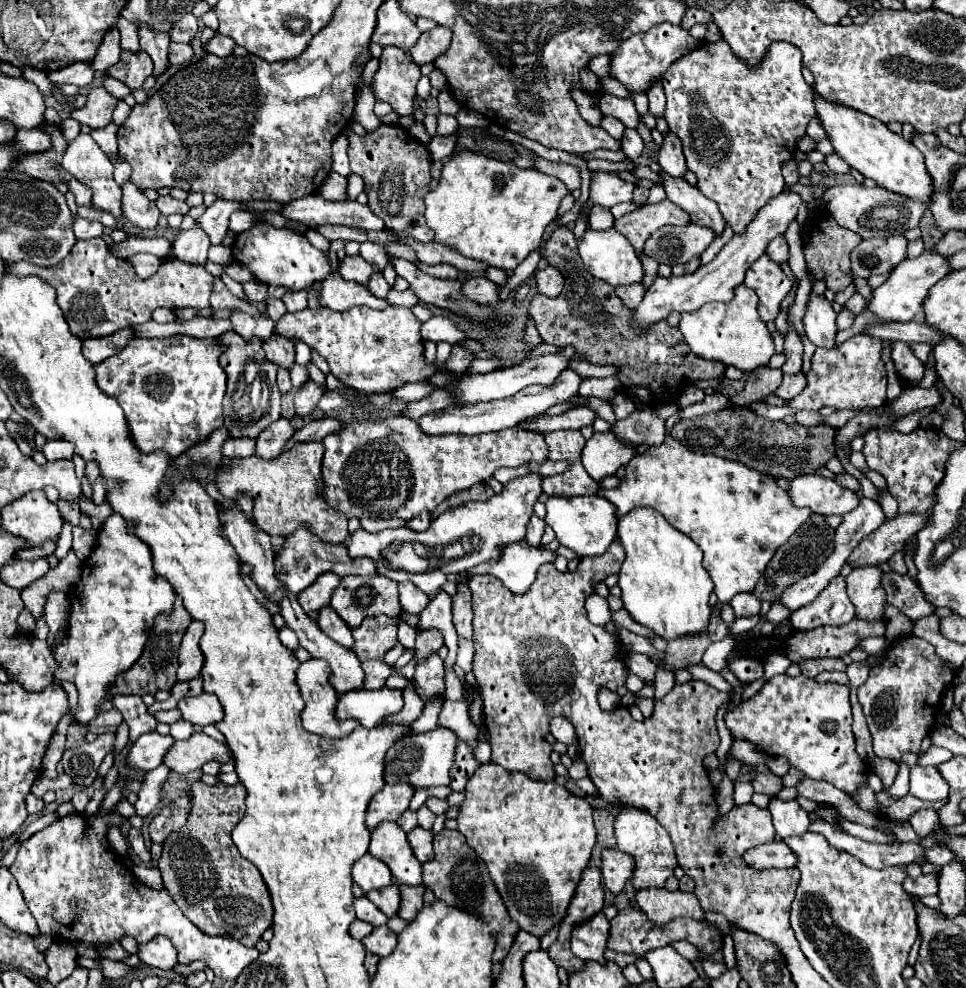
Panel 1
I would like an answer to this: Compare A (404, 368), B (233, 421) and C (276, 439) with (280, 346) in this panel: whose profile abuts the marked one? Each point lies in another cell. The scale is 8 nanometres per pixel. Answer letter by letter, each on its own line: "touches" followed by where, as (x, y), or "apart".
A: touches (283, 336)
B: touches (265, 355)
C: apart

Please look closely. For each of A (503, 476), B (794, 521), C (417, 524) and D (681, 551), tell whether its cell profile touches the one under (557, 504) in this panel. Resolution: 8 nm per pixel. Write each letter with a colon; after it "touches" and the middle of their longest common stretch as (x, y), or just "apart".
A: apart
B: touches (610, 502)
C: apart
D: touches (617, 526)

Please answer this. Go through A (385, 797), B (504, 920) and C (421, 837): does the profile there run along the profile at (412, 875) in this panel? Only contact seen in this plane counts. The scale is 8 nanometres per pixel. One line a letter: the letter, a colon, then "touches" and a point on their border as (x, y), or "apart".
A: touches (381, 822)
B: touches (421, 873)
C: touches (412, 849)

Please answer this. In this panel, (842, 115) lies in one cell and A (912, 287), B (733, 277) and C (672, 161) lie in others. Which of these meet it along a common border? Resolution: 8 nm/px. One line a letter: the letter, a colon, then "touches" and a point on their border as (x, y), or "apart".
A: apart
B: apart
C: apart

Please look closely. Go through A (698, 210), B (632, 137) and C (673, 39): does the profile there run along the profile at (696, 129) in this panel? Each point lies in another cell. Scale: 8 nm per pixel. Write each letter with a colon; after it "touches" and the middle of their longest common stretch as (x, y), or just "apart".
A: touches (712, 200)
B: apart
C: touches (678, 58)

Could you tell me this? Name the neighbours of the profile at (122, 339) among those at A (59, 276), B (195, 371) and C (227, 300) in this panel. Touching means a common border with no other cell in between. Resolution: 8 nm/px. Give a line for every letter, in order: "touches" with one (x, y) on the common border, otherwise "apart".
A: touches (107, 334)
B: touches (114, 354)
C: apart

